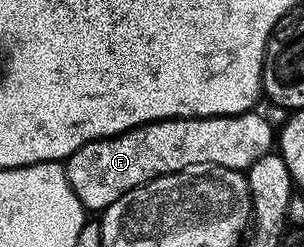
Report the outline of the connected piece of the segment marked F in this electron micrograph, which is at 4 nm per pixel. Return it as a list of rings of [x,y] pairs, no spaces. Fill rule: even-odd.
[[[259,110],[242,112],[236,116],[174,116],[168,120],[151,120],[147,124],[131,128],[128,132],[107,136],[104,140],[94,140],[81,146],[72,156],[67,157],[65,171],[69,186],[83,203],[84,209],[91,211],[92,208],[95,211],[92,213],[99,214],[113,202],[117,202],[121,194],[158,176],[205,164],[220,164],[226,168],[246,170],[253,162],[257,162],[257,158],[272,151],[272,148],[271,124]]]

